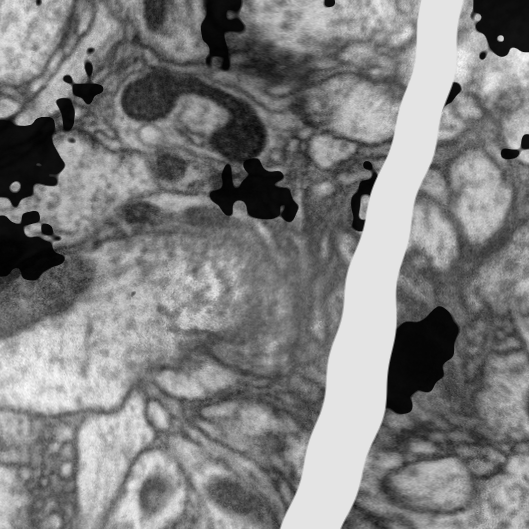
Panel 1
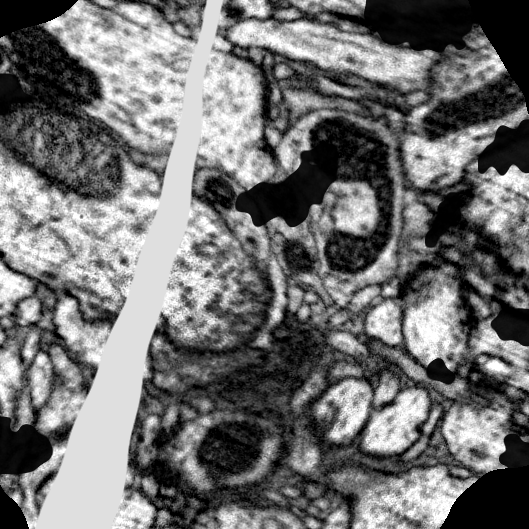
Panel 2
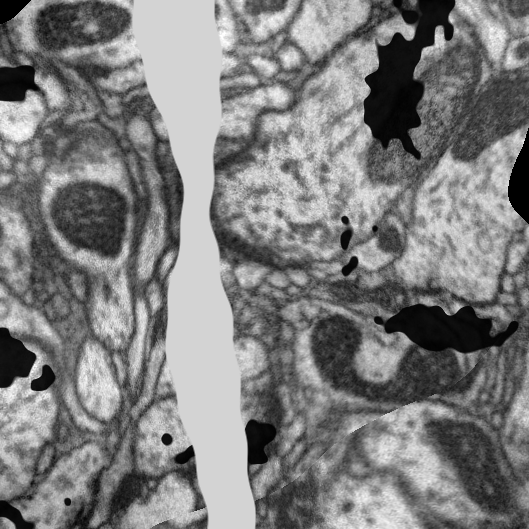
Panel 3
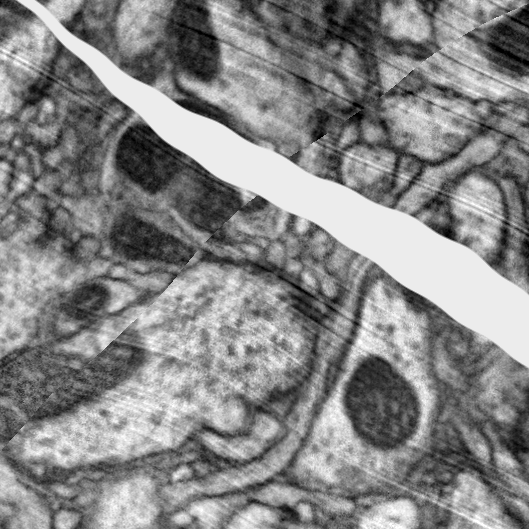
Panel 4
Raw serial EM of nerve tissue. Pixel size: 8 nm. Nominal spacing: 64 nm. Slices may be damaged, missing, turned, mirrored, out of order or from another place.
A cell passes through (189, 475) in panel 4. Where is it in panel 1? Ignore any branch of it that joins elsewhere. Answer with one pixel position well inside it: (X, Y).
(157, 414)

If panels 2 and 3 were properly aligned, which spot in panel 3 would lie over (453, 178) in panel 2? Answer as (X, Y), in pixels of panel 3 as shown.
(384, 446)

